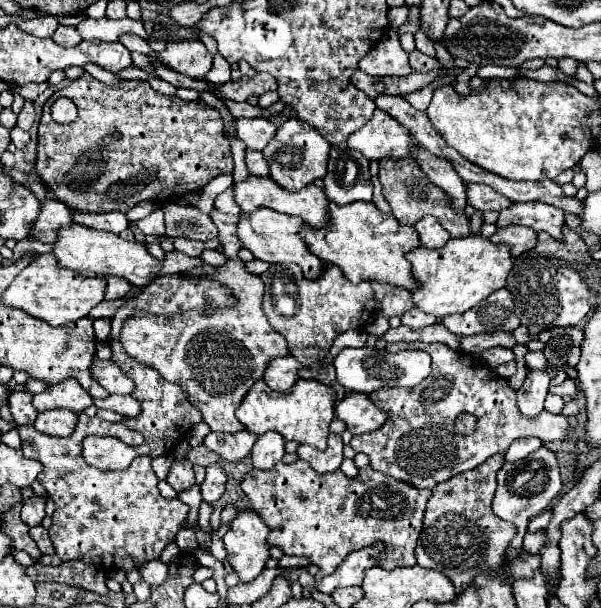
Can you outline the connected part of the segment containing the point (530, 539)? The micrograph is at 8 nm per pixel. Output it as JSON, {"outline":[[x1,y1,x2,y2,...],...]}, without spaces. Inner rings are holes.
{"outline":[[537,530,537,532,527,532,525,534,525,542,523,542,523,548,529,550,531,554,537,554,543,544,547,540,547,530]]}

